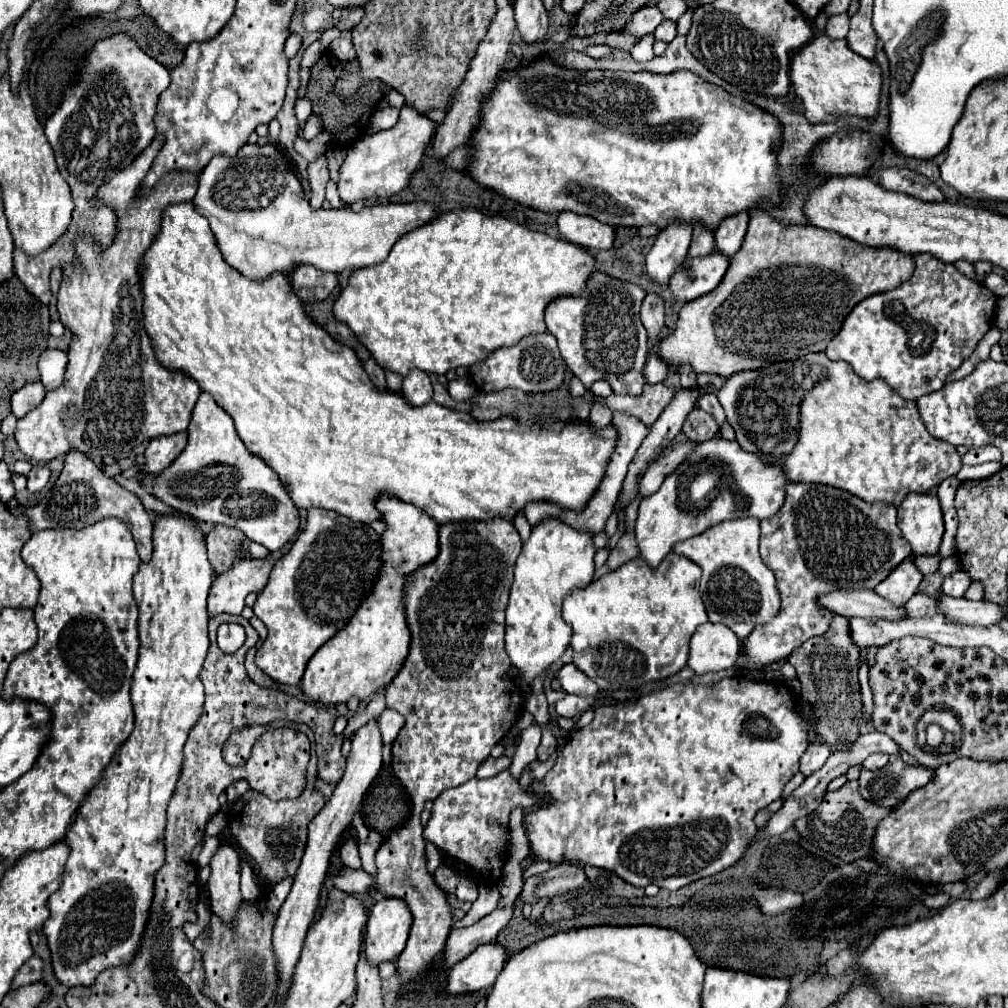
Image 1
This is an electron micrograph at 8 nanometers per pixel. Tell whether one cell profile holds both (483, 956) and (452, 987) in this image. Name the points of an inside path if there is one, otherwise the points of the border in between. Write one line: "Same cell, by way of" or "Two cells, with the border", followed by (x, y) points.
Same cell, by way of (453, 980)

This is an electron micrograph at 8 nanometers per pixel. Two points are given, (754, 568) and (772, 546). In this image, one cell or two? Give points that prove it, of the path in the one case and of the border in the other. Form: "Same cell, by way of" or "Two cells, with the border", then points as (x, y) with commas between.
Two cells, with the border (769, 621), (777, 616), (780, 610), (780, 594), (776, 587), (775, 575), (769, 567), (766, 567), (759, 552), (761, 520)

